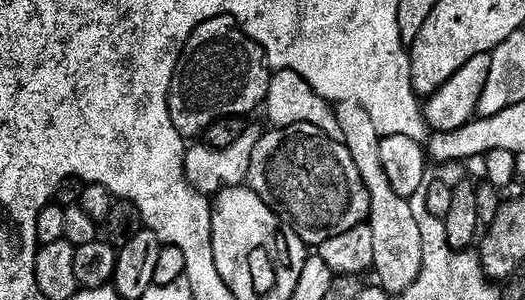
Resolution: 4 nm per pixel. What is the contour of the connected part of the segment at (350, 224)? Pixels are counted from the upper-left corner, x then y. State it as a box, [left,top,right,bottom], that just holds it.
[247,125,369,247]

